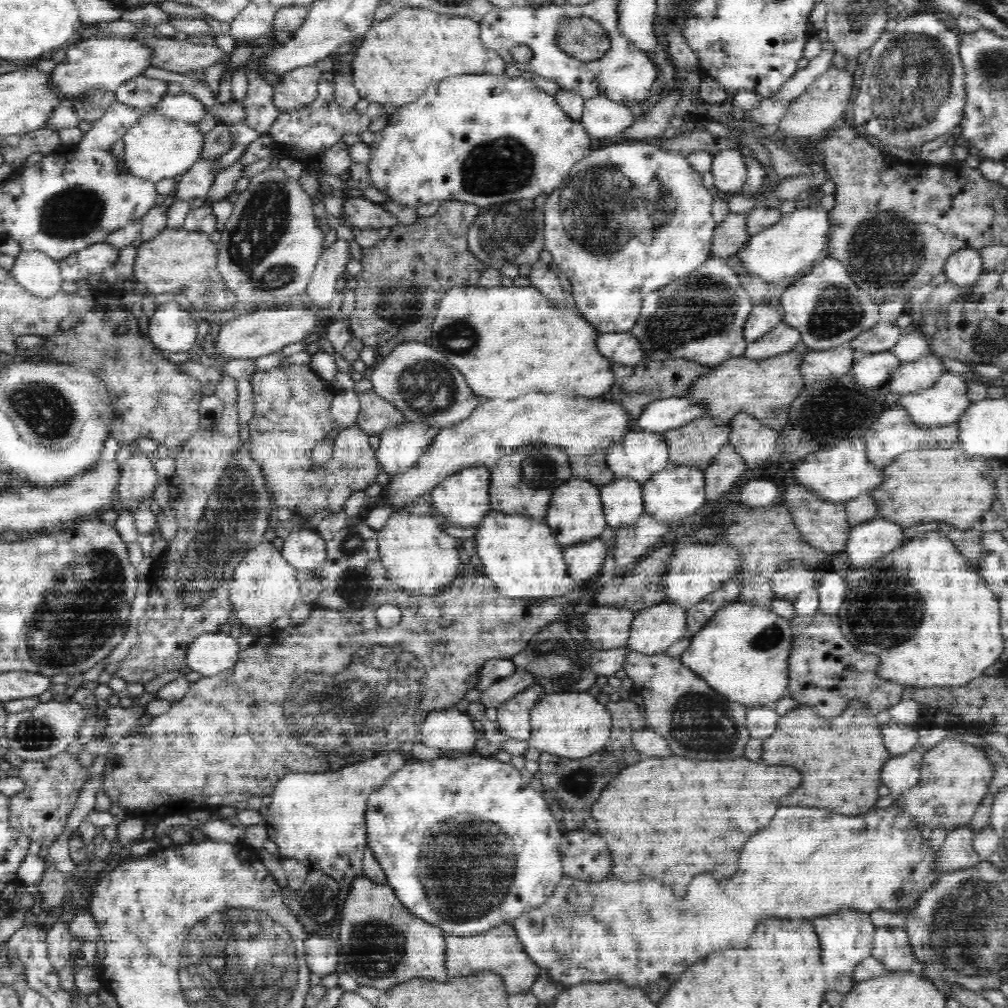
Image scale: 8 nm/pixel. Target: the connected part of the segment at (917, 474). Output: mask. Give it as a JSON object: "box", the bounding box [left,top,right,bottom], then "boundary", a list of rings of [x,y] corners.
{"box":[872,447,997,530],"boundary":[[[928,447],[920,450],[910,450],[894,459],[884,470],[884,480],[876,489],[872,489],[872,499],[878,507],[876,518],[886,518],[896,522],[903,528],[914,526],[918,522],[940,520],[958,530],[972,529],[977,526],[985,512],[997,500],[996,471],[990,467],[989,459],[978,456],[968,458],[961,447]]]}

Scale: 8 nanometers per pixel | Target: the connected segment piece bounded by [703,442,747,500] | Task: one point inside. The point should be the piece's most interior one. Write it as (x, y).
(728, 466)

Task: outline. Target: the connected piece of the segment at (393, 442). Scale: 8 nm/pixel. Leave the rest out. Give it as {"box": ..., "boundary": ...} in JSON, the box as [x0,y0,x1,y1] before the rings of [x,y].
{"box":[375,423,442,477],"boundary":[[[410,423],[384,430],[375,457],[390,477],[398,476],[419,462],[419,458],[434,442],[442,428],[426,423]]]}

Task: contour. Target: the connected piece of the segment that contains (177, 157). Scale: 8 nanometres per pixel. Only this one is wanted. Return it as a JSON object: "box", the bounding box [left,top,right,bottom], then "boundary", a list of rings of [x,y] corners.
{"box":[123,110,204,182],"boundary":[[[152,110],[138,118],[138,122],[130,127],[123,136],[126,154],[126,167],[138,178],[158,182],[163,178],[183,175],[200,160],[200,150],[204,144],[204,136],[198,132],[194,122],[180,122],[166,118],[164,114]]]}

